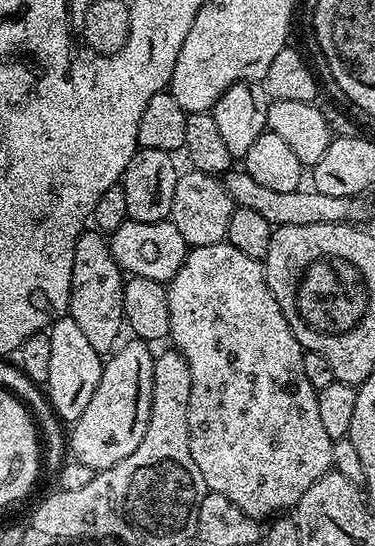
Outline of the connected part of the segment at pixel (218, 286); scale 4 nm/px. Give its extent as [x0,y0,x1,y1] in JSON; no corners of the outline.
[166,243,334,518]

